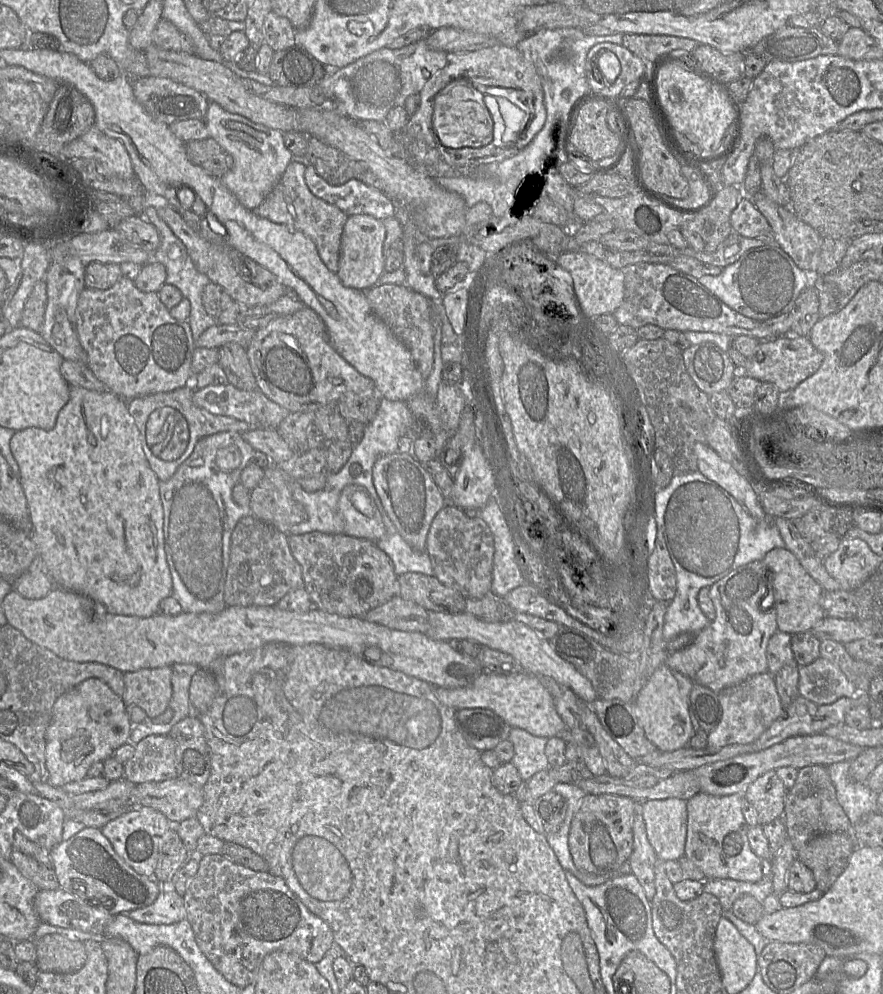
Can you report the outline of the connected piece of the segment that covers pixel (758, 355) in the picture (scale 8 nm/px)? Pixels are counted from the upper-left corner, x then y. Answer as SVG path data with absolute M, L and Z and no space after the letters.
M784 335L768 340L760 340L757 352L748 358L746 368L739 370L760 382L773 383L781 394L788 393L801 382L812 376L824 360L822 352L817 350L808 336Z

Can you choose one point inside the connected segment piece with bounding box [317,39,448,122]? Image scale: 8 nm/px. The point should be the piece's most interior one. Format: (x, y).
(367, 89)

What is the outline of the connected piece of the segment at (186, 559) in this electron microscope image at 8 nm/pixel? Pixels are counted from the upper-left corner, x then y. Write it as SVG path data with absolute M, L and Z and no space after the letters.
M219 432L200 439L193 453L167 481L160 481L160 498L164 513L164 537L167 563L172 577L172 597L184 612L218 613L227 605L225 583L230 565L232 533L251 509L243 509L233 499L233 488L240 482L242 469L250 464L256 450L243 439L242 433Z

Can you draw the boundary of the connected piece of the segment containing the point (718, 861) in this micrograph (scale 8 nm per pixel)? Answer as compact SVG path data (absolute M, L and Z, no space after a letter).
M697 792L686 801L687 831L684 857L691 860L706 878L734 879L758 882L763 876L763 864L751 849L748 825L741 811L742 795L714 796Z

